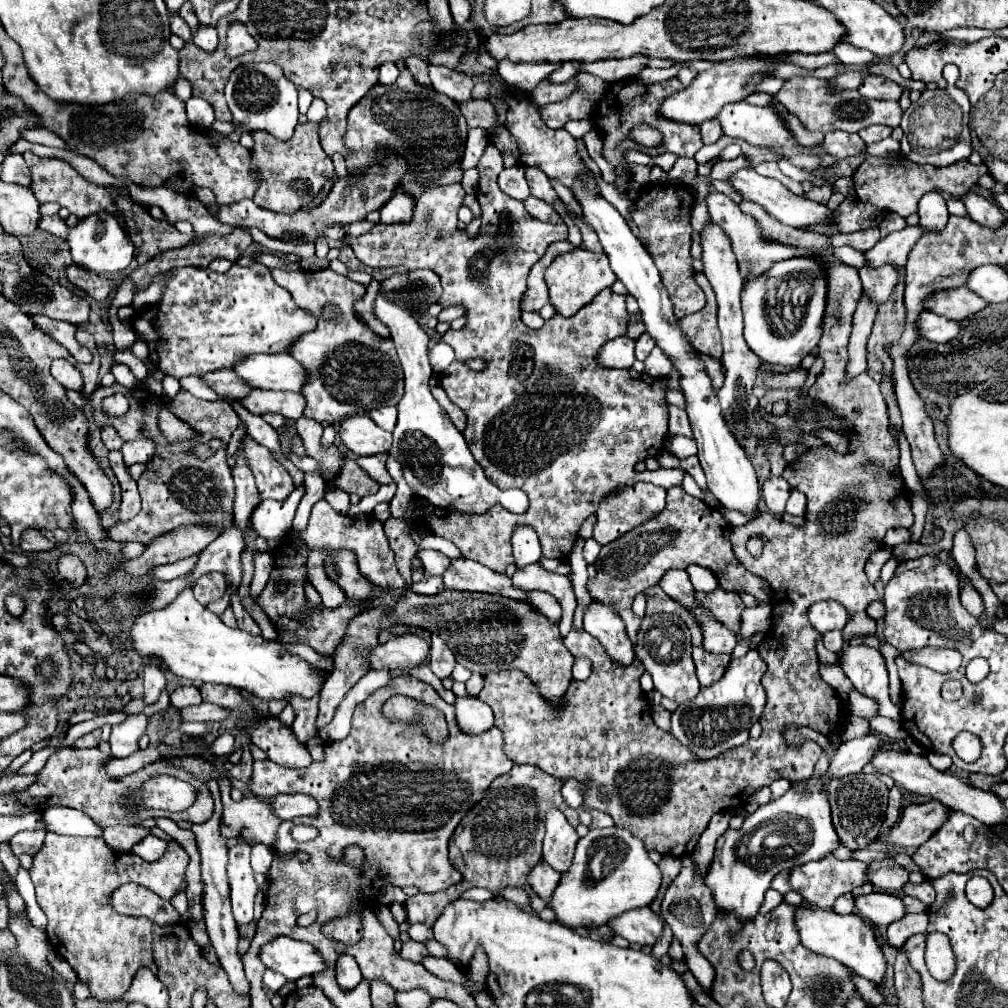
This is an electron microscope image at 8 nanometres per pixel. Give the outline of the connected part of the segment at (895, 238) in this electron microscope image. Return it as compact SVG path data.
M907 226L901 232L893 232L887 238L881 238L873 250L865 252L865 264L869 268L877 268L881 264L905 266L907 254L919 236L923 236L921 226Z

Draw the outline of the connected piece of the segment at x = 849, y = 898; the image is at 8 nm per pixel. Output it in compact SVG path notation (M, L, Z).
M847 894L847 896L841 896L837 902L835 902L835 912L837 914L851 914L855 908L855 898L853 894Z

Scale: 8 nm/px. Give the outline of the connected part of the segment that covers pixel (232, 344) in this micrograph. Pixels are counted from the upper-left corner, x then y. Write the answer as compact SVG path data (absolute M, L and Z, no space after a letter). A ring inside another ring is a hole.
M233 264L223 274L209 268L177 268L163 298L137 312L131 326L147 340L153 364L183 378L233 368L237 360L253 354L287 354L303 334L317 328L317 318L297 308L291 294L275 284L267 266Z

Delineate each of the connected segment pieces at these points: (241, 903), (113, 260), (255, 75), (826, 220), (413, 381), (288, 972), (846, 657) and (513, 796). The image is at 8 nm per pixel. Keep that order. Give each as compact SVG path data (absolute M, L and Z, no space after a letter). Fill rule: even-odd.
M239 844L229 848L229 886L231 886L231 906L233 916L239 926L253 920L253 900L257 894L257 884L253 880L253 870L249 866L249 844Z
M97 214L87 220L79 220L75 228L69 228L69 248L73 264L95 272L95 274L113 274L117 270L125 270L133 260L133 244L123 228L119 228L119 222L109 214Z
M249 62L237 66L225 86L225 98L233 114L231 124L235 124L235 130L229 134L231 140L239 140L243 134L253 134L257 130L269 132L277 140L289 140L293 136L299 116L297 88L287 80L281 66L271 62Z
M743 168L739 170L737 174L733 174L729 178L733 182L733 186L743 194L745 200L751 200L751 202L757 202L761 204L763 208L767 208L767 212L777 218L779 222L783 224L789 224L793 228L805 228L805 226L819 226L819 224L833 224L835 216L837 216L837 210L829 210L825 204L819 204L819 202L813 202L809 198L803 198L803 196L797 196L793 192L789 192L779 180L771 180L771 178L763 178L759 176L755 170L751 168Z
M421 268L421 270L411 270L411 272L403 272L403 274L397 272L397 274L387 276L381 282L381 290L379 290L375 304L373 304L375 318L379 322L383 322L391 332L391 340L395 342L395 348L397 348L397 354L399 354L399 360L401 360L401 366L405 372L405 394L403 394L401 402L397 404L399 420L393 430L393 446L391 446L389 454L393 454L397 460L401 460L403 474L405 474L405 480L407 480L411 492L415 496L429 500L435 506L447 506L447 508L455 508L461 512L483 514L487 508L499 503L510 512L521 514L529 507L527 494L521 489L509 489L508 492L501 492L491 480L485 478L485 472L483 472L483 468L479 468L479 464L471 456L471 452L463 440L463 434L451 424L447 412L443 412L443 408L433 400L433 396L429 392L429 378L431 378L431 366L429 366L429 358L427 358L429 336L419 326L419 318L421 318L421 314L427 312L427 308L431 304L439 302L441 294L443 294L443 288L441 288L439 276L433 270Z
M279 936L261 948L261 960L267 968L281 972L289 982L303 976L315 976L329 966L323 956L307 942L297 942L287 936Z
M847 646L841 654L841 668L853 686L879 702L879 714L901 720L901 708L891 702L885 658L869 646Z
M515 764L511 772L499 776L489 790L485 792L483 800L477 802L461 820L455 834L449 840L449 862L455 870L461 872L463 880L457 886L441 890L429 898L413 896L405 902L407 920L411 924L423 922L433 926L435 920L441 916L445 906L455 902L465 890L469 888L487 888L495 894L505 886L521 886L527 892L529 882L527 874L533 866L537 866L543 858L541 844L545 830L541 830L541 822L549 808L559 808L573 828L579 826L579 814L585 806L569 808L561 796L563 780L553 778L551 774L531 766L531 764ZM459 850L459 854L457 854Z

